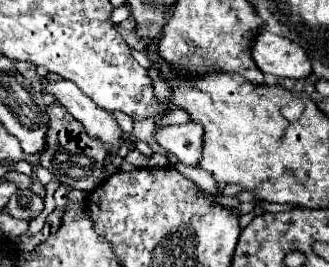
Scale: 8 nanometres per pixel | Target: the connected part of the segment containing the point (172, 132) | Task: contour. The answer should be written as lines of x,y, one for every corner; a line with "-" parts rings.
187,123
187,125
169,125
155,131
155,139
159,145
163,145
167,151
175,153
177,159
185,165
199,167
201,163
201,137
203,137
201,125

